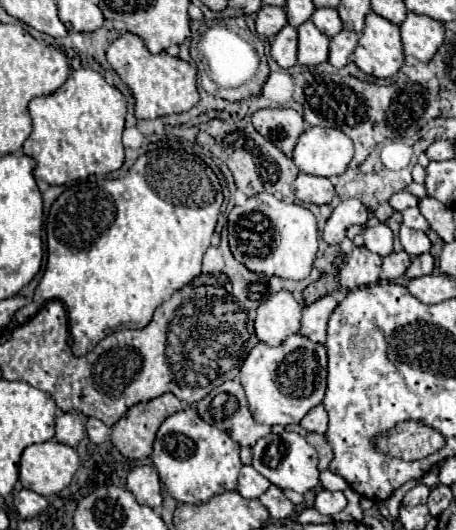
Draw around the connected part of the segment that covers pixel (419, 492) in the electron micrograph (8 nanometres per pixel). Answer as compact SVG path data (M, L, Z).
M418 484L418 486L414 486L406 496L404 496L404 500L402 500L402 504L406 506L416 506L416 504L426 504L426 500L428 500L428 494L430 494L430 488L426 486L426 484Z

